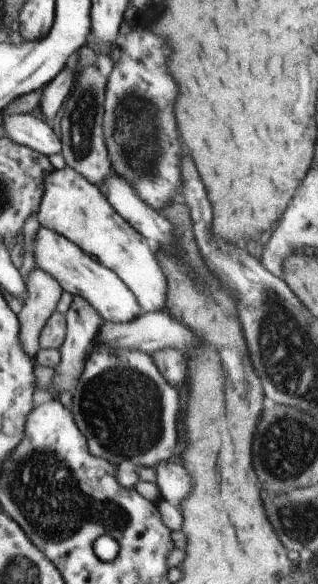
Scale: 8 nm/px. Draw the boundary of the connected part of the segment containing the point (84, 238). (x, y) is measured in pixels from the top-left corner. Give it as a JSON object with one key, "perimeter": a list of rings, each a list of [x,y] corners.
{"perimeter":[[[67,166],[45,175],[42,201],[36,215],[41,227],[63,235],[81,251],[111,269],[135,295],[143,313],[165,311],[167,279],[159,266],[154,248],[111,207],[105,192],[83,178],[83,175]]]}

